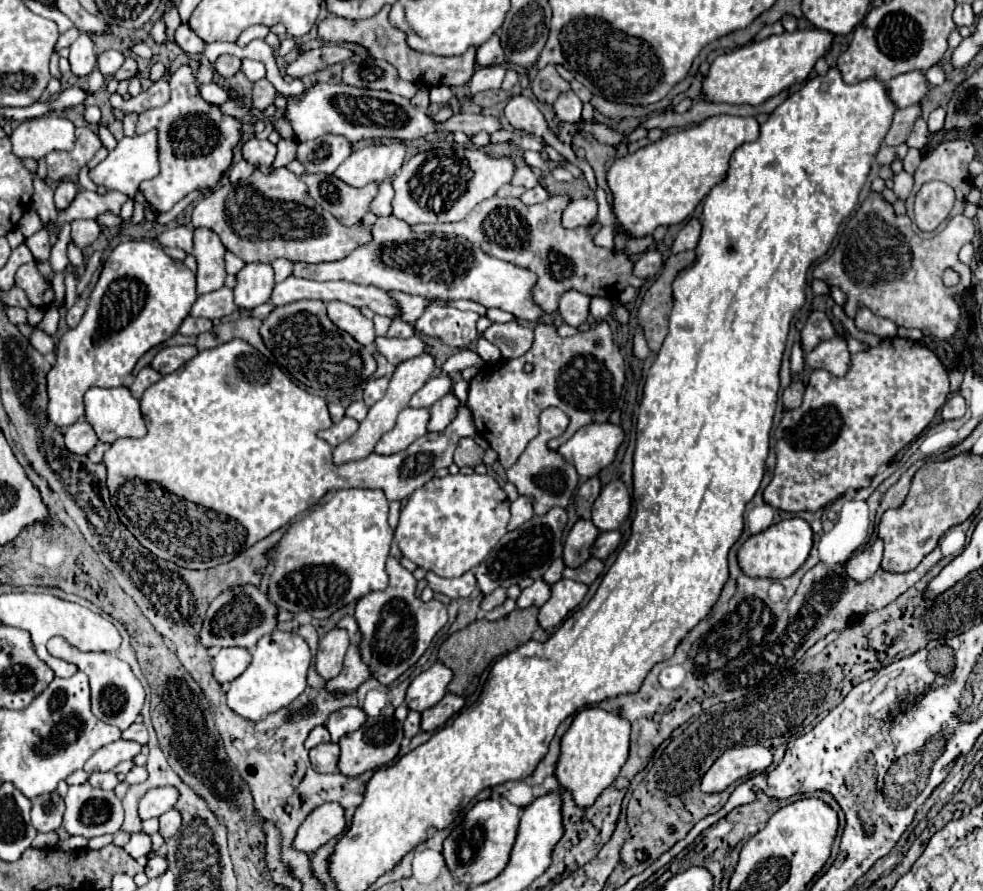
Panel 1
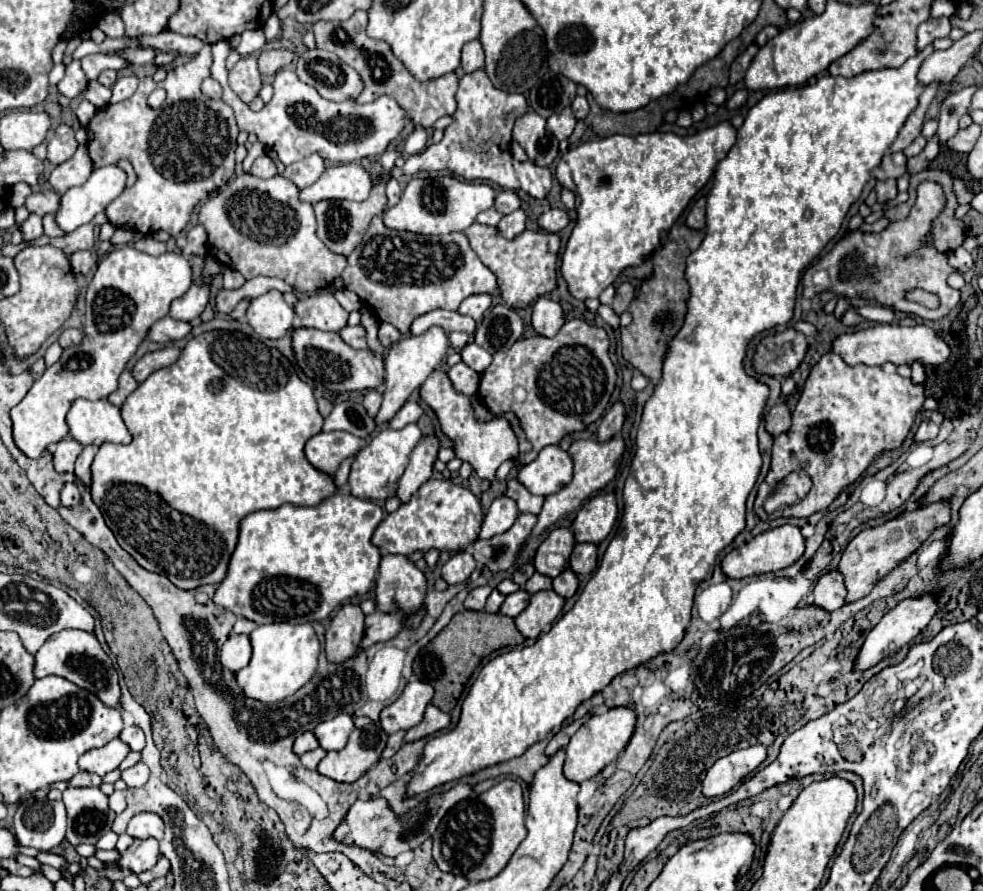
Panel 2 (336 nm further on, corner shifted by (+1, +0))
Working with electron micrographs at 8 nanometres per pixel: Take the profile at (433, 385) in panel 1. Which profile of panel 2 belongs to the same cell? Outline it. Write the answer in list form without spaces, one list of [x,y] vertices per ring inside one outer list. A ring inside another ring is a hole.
[[[408,400],[402,408],[400,408],[400,412],[390,420],[390,426],[392,428],[404,428],[406,424],[412,424],[412,422],[418,422],[418,418],[424,414],[424,410],[422,410],[422,406],[418,404],[418,402],[414,402],[414,400]]]

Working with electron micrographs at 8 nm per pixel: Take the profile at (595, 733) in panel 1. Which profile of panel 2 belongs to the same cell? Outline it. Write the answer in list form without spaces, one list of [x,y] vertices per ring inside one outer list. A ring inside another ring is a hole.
[[[608,708],[596,712],[582,728],[570,738],[566,746],[566,762],[564,762],[564,776],[576,784],[594,778],[604,766],[614,762],[618,754],[626,748],[632,732],[636,726],[636,712],[632,708]]]

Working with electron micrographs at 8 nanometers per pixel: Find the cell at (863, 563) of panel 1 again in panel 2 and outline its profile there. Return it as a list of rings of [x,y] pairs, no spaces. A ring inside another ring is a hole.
[[[830,570],[822,574],[814,586],[814,604],[832,612],[846,604],[844,574],[840,570]]]

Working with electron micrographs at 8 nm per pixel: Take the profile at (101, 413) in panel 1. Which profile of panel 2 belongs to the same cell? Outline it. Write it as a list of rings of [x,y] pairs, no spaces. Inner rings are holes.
[[[78,398],[68,412],[70,436],[80,444],[104,444],[118,442],[130,444],[132,434],[128,432],[120,408],[114,406],[108,398],[102,400],[86,400]]]

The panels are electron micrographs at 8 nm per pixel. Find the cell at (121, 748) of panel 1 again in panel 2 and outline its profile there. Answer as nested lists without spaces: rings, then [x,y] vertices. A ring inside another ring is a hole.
[[[114,738],[112,742],[108,742],[106,746],[100,746],[100,748],[94,748],[94,750],[88,750],[78,766],[80,770],[84,772],[94,772],[98,776],[104,776],[108,772],[112,772],[114,768],[120,766],[120,762],[126,758],[126,754],[130,752],[130,746],[124,744],[120,738]]]

